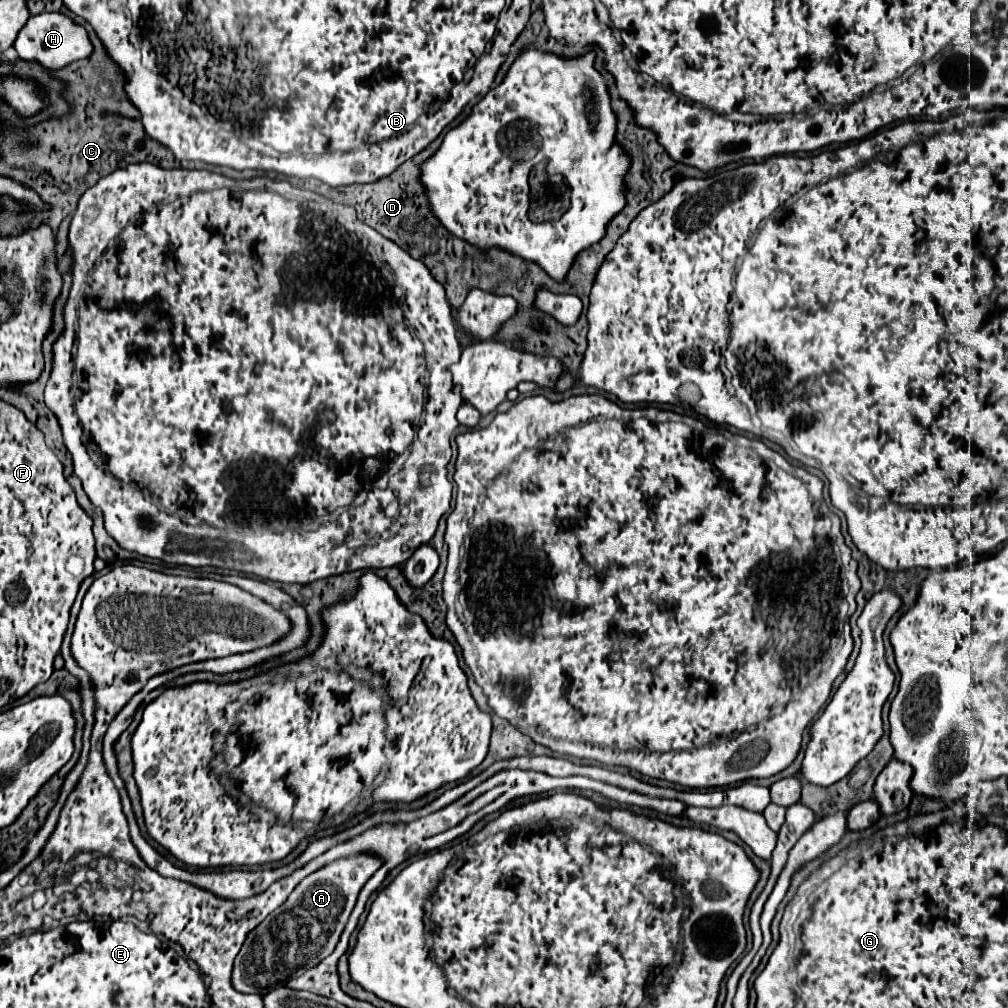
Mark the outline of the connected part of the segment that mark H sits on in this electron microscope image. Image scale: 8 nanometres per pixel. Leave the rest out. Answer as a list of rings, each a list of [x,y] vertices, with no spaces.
[[[37,14],[37,16],[31,16],[25,26],[21,28],[13,48],[17,50],[19,58],[21,60],[27,60],[27,62],[37,62],[41,64],[43,68],[47,70],[59,70],[59,68],[65,68],[67,64],[75,62],[75,60],[81,60],[81,58],[87,58],[93,50],[91,42],[89,42],[89,36],[85,32],[83,26],[75,24],[71,18],[67,18],[65,14]]]

